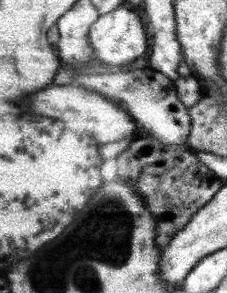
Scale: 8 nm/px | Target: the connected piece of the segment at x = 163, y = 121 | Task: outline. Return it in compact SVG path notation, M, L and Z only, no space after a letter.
M135 69L127 73L103 73L103 75L79 75L79 83L87 89L100 93L114 103L123 105L143 129L143 136L149 136L167 145L186 144L191 129L191 116L177 98L174 82L154 69Z

